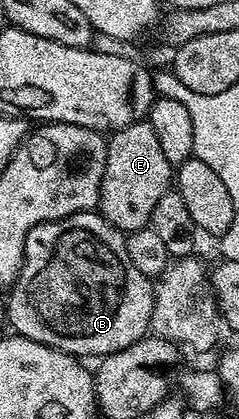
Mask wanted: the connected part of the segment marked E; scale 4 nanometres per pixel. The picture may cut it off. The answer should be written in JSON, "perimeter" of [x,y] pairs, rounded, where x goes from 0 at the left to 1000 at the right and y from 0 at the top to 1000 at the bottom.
{"perimeter":[[[577,291],[502,305],[452,327],[448,396],[431,406],[414,504],[448,532],[527,558],[623,542],[632,501],[649,482],[715,453],[732,430],[732,401],[699,387],[649,310],[619,291]]]}

